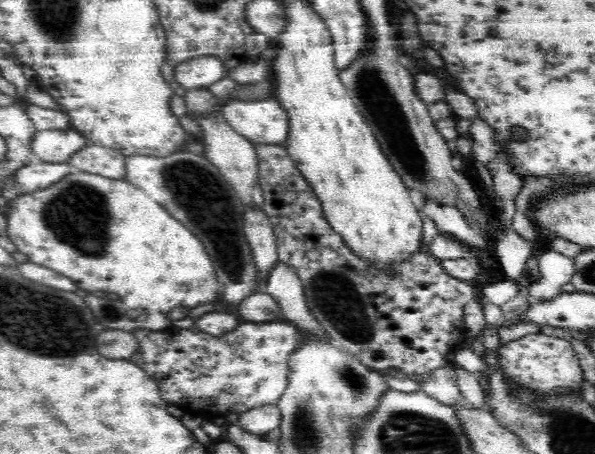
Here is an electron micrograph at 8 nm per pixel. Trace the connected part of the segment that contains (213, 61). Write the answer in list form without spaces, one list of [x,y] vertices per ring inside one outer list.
[[[199,56],[177,65],[174,71],[174,80],[181,85],[181,91],[189,88],[209,87],[212,83],[226,76],[225,64],[217,56]]]

